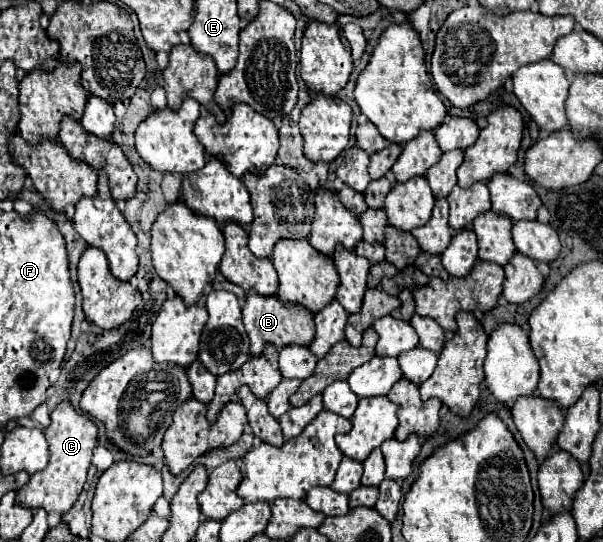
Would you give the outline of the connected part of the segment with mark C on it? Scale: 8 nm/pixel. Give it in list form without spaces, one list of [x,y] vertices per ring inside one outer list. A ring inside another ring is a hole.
[[[65,399],[53,409],[51,425],[45,429],[45,437],[47,437],[49,451],[51,451],[49,465],[43,471],[33,473],[29,477],[27,485],[23,485],[23,489],[17,491],[17,501],[19,505],[29,507],[29,509],[43,507],[47,513],[55,511],[63,515],[73,507],[79,493],[83,491],[87,469],[93,457],[93,449],[97,445],[97,427],[85,415],[79,415],[75,407],[71,405],[71,401]]]

